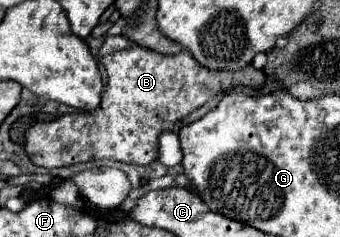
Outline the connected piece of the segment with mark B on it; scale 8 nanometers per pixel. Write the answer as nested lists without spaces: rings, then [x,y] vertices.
[[[107,37],[99,49],[99,61],[107,71],[107,87],[99,109],[67,113],[51,123],[31,127],[25,135],[25,151],[35,165],[51,169],[91,159],[149,165],[159,155],[159,135],[173,131],[179,119],[199,109],[217,93],[229,93],[243,83],[245,87],[261,89],[265,83],[263,71],[253,65],[237,73],[217,73],[199,67],[187,49],[177,55],[159,55],[123,37]]]

